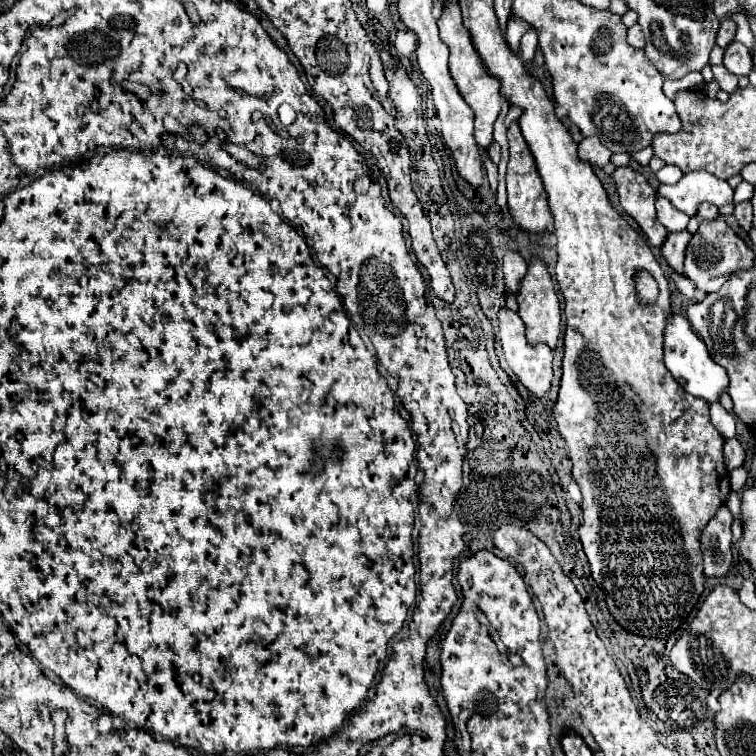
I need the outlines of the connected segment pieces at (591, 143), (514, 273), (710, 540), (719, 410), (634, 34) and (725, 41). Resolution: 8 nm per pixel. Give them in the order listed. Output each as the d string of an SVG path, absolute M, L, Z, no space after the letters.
M584 137L578 145L578 155L582 161L588 161L590 165L596 165L596 167L604 167L610 157L612 157L612 151L606 149L598 137Z
M510 251L508 255L504 255L504 285L506 285L506 291L516 295L518 289L520 289L520 283L522 283L522 277L526 275L526 261Z
M726 505L708 521L700 535L706 577L724 577L732 567L732 513Z
M714 401L714 403L710 403L710 415L712 415L712 425L720 431L720 435L724 439L734 437L736 429L734 429L734 417L732 417L732 413L728 413L718 401Z
M634 25L634 27L630 27L630 29L628 29L628 43L630 43L632 47L636 47L636 49L644 49L646 41L644 41L642 31L640 31L640 27L638 27L638 25Z
M722 19L720 33L718 33L718 47L726 49L726 45L730 45L730 41L734 41L736 29L738 29L738 25L732 19Z

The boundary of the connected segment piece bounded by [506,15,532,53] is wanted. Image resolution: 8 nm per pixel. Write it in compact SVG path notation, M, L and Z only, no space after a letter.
M512 15L512 17L508 19L508 25L506 25L506 41L508 41L508 45L512 47L514 53L520 51L520 37L522 37L528 29L532 29L532 27L530 27L526 21L522 21L520 17L516 17L516 15Z

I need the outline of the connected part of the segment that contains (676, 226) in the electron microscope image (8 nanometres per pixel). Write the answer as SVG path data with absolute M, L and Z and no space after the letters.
M664 197L656 199L656 217L668 231L684 231L690 221L682 211L670 205L670 201L666 201Z

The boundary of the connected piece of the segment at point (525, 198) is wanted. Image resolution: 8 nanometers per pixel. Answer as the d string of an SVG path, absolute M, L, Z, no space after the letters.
M518 123L508 127L508 143L510 143L510 161L506 171L506 189L508 189L508 213L512 215L514 223L520 225L528 233L544 233L552 223L552 215L548 211L546 191L542 187L542 179L536 171L534 157L530 149L526 149L526 141L522 139Z

